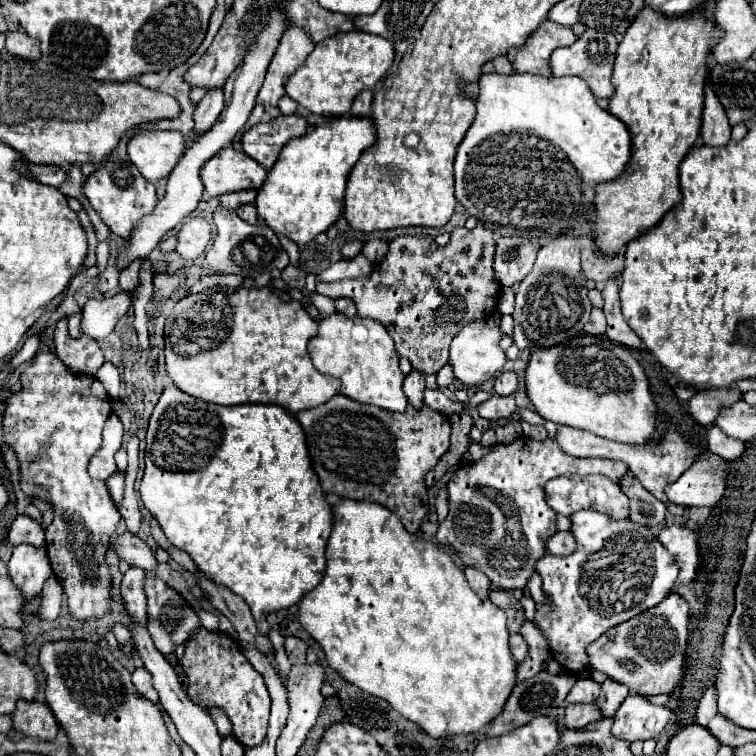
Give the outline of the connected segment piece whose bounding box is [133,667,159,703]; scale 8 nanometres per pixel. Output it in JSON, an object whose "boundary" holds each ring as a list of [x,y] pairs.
{"boundary":[[[143,667],[135,669],[135,673],[133,673],[133,685],[135,685],[135,689],[137,689],[143,697],[147,697],[147,699],[153,701],[153,703],[159,703],[157,691],[155,691],[153,685],[151,685],[151,675],[149,675],[147,669],[143,669]]]}

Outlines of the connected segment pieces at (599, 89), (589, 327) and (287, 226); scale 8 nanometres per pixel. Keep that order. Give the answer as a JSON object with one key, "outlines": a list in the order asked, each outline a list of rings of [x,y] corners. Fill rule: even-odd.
{"outlines":[[[[587,29],[571,47],[555,49],[551,55],[551,71],[555,77],[563,75],[577,75],[583,81],[587,81],[591,93],[595,97],[611,97],[613,85],[611,85],[611,71],[613,71],[613,59],[615,59],[617,41],[615,35],[605,33],[601,29]]],[[[593,309],[591,311],[591,319],[587,321],[585,329],[587,335],[603,335],[605,333],[605,315],[601,309]]],[[[345,115],[345,117],[337,117],[333,121],[325,121],[317,127],[313,127],[313,131],[305,133],[303,137],[295,137],[293,141],[289,141],[283,147],[279,161],[271,167],[271,171],[265,179],[265,185],[259,189],[259,195],[255,201],[259,217],[275,233],[287,235],[297,245],[305,245],[311,239],[315,239],[319,233],[325,233],[339,219],[339,215],[343,211],[343,195],[345,195],[347,177],[349,177],[351,169],[355,167],[357,159],[361,157],[361,153],[365,149],[369,149],[371,145],[375,145],[375,139],[377,139],[375,135],[377,135],[375,125],[369,115],[365,115],[363,119],[357,115]]]]}

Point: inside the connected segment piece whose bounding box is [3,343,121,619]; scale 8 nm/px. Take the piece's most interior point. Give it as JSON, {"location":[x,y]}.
{"location":[54,424]}

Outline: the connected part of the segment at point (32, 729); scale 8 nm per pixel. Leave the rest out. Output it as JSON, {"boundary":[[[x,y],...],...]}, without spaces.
{"boundary":[[[17,701],[17,707],[11,719],[13,719],[13,729],[23,733],[25,737],[37,737],[37,739],[51,741],[55,739],[59,731],[59,723],[53,717],[47,703]]]}

